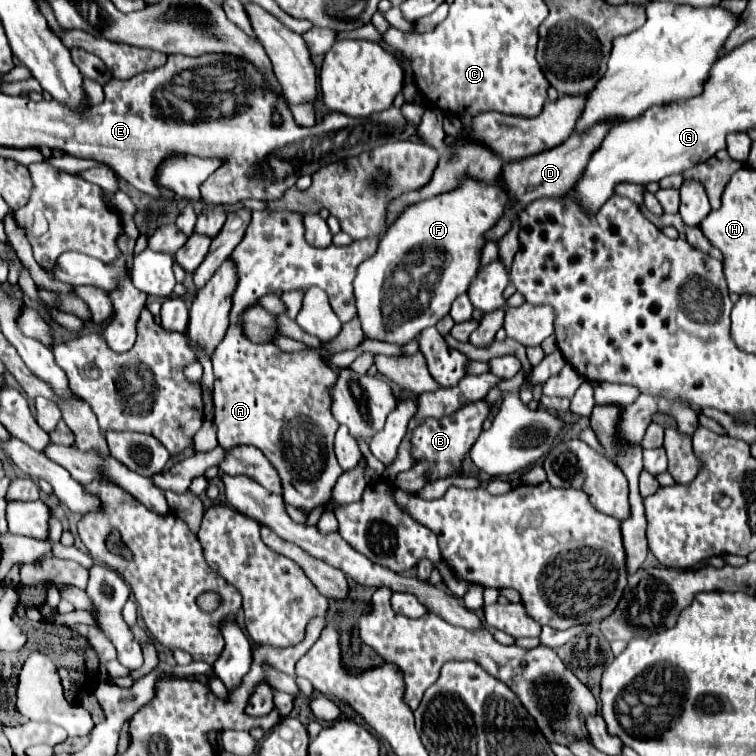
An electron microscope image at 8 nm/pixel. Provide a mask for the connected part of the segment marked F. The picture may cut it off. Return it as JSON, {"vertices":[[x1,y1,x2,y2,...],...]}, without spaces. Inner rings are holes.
{"vertices":[[464,178,460,188,408,206,388,226,376,254,356,268,352,286,364,338,406,346,424,328,446,316,452,302,474,280,484,232,498,222,506,200,502,188]]}

